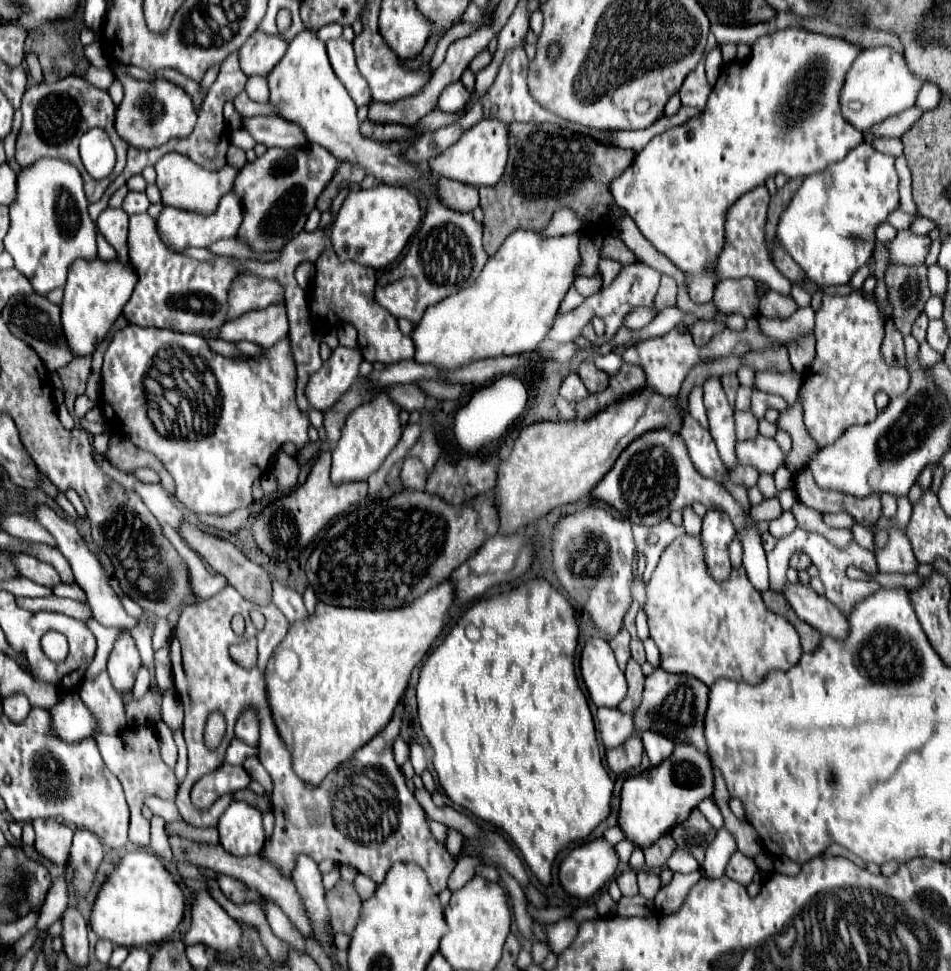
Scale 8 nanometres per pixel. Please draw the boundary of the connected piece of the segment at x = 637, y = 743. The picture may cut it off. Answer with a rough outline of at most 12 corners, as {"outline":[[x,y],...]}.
{"outline":[[631,736],[607,750],[607,766],[615,774],[639,768],[641,738]]}

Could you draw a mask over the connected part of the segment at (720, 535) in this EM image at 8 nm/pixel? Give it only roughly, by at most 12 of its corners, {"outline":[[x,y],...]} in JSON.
{"outline":[[725,512],[703,516],[705,562],[715,580],[731,574],[735,528]]}

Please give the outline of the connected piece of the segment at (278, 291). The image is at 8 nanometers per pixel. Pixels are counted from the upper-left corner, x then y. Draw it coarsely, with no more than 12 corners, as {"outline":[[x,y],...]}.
{"outline":[[239,276],[229,320],[285,300],[277,280]]}

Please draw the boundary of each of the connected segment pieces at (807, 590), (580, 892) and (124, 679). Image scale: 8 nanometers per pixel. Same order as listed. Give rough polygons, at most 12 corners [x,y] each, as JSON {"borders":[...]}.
{"borders":[[[787,582],[783,596],[801,620],[839,640],[845,614],[811,586]],[[605,838],[577,846],[561,864],[563,888],[591,900],[615,874]],[[127,632],[115,642],[107,672],[117,694],[131,692],[141,658]]]}

